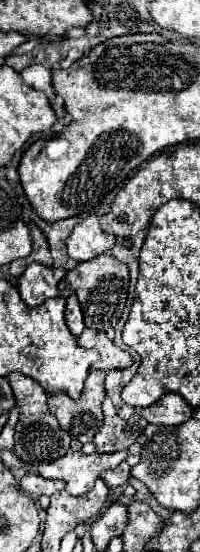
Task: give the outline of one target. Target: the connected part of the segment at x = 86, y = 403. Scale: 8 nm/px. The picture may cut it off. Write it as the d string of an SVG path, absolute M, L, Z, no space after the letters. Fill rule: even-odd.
M92 370L86 378L84 392L80 400L72 400L66 394L50 396L48 406L50 412L58 418L60 426L76 440L92 442L96 436L96 430L100 430L102 416L102 400L104 400L104 378L106 372Z

